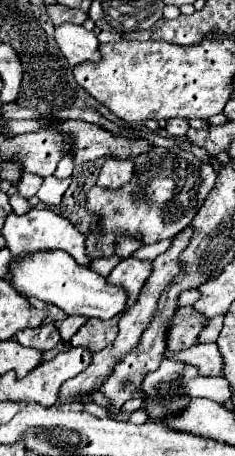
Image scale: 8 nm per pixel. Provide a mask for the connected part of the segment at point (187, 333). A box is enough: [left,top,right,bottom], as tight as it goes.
[167,307,205,353]

